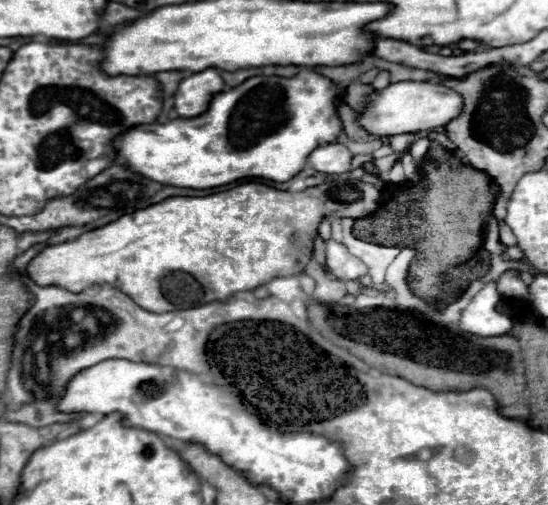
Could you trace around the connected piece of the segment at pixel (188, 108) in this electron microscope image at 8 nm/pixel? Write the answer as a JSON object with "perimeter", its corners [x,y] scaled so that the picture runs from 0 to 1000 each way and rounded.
{"perimeter":[[[392,135],[338,150],[319,182],[319,218],[330,234],[363,230],[370,218],[378,218],[385,190],[411,176],[403,141]]]}

